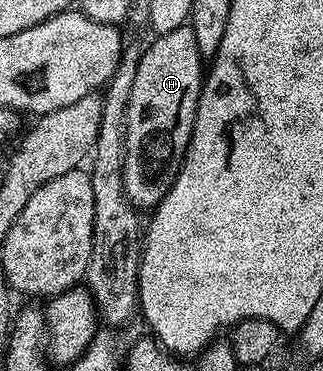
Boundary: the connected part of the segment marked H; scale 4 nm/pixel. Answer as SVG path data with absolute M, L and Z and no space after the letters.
M188 24L172 32L159 34L154 40L143 49L126 109L126 194L139 212L153 211L154 207L161 204L180 172L192 136L198 97L204 81L204 60L196 47L196 34Z

